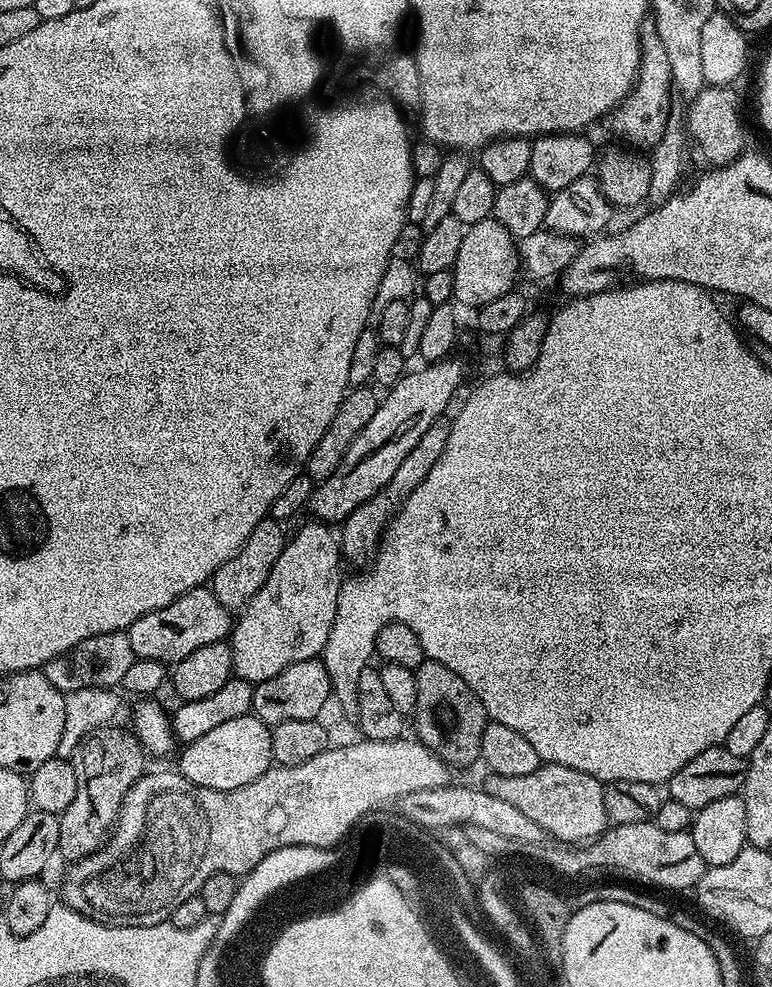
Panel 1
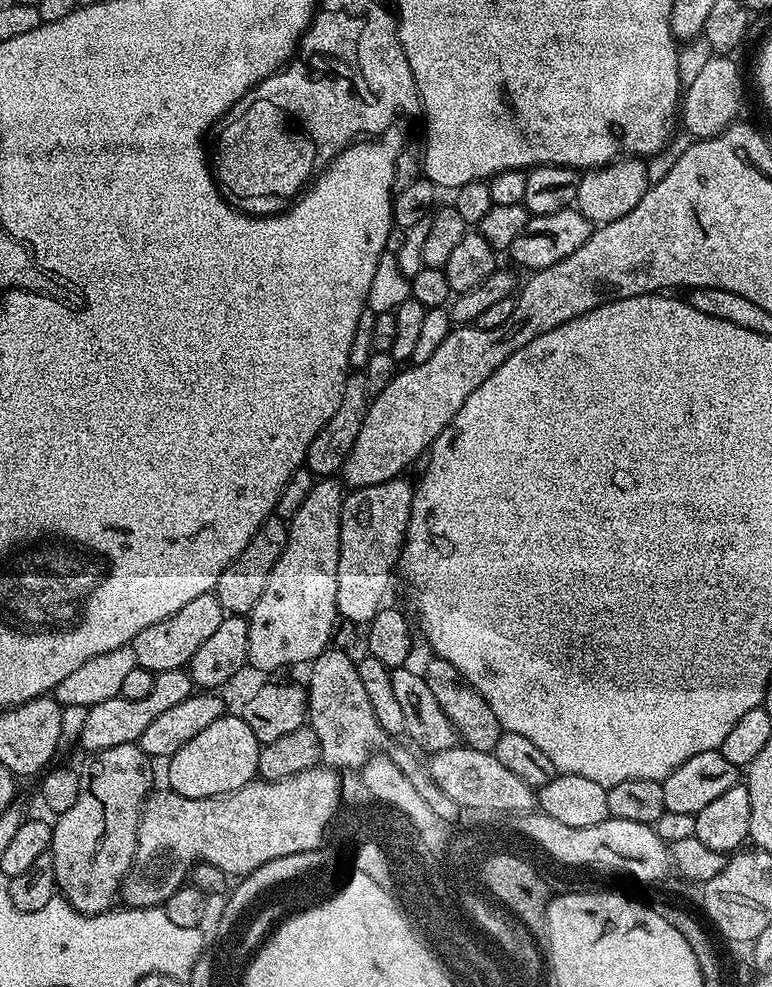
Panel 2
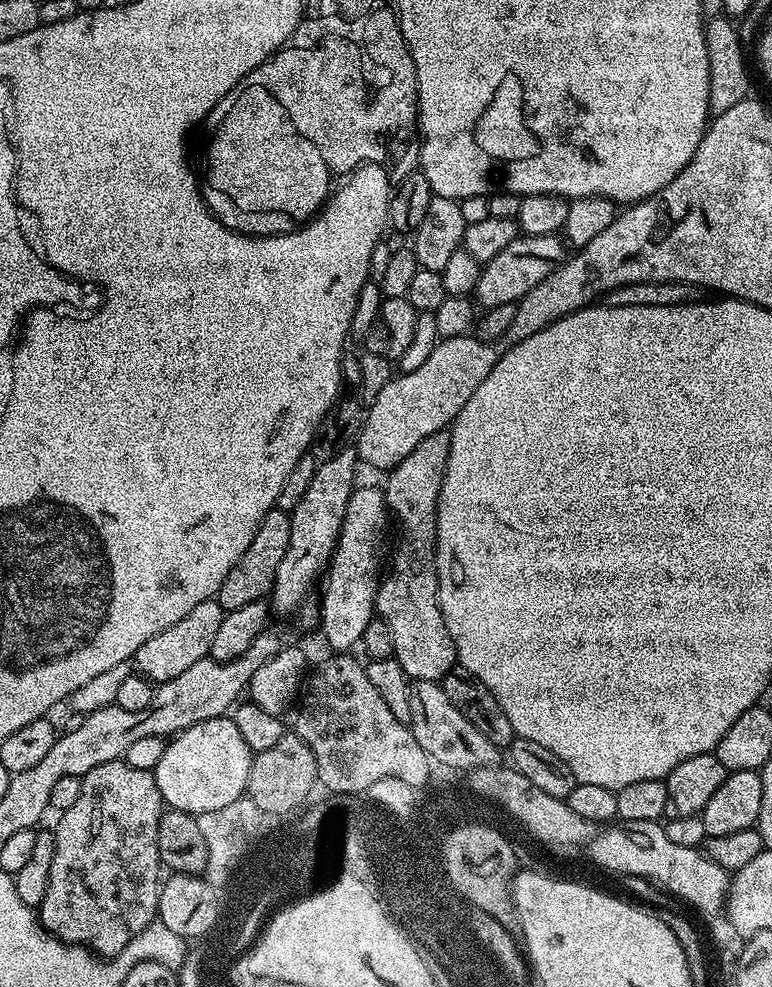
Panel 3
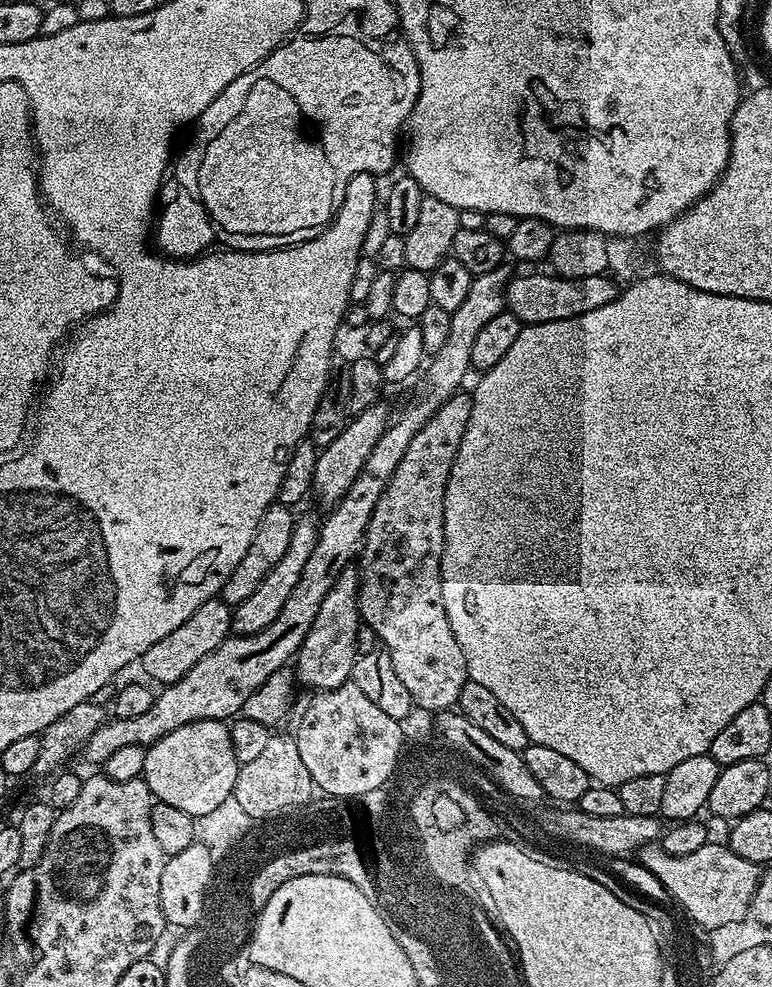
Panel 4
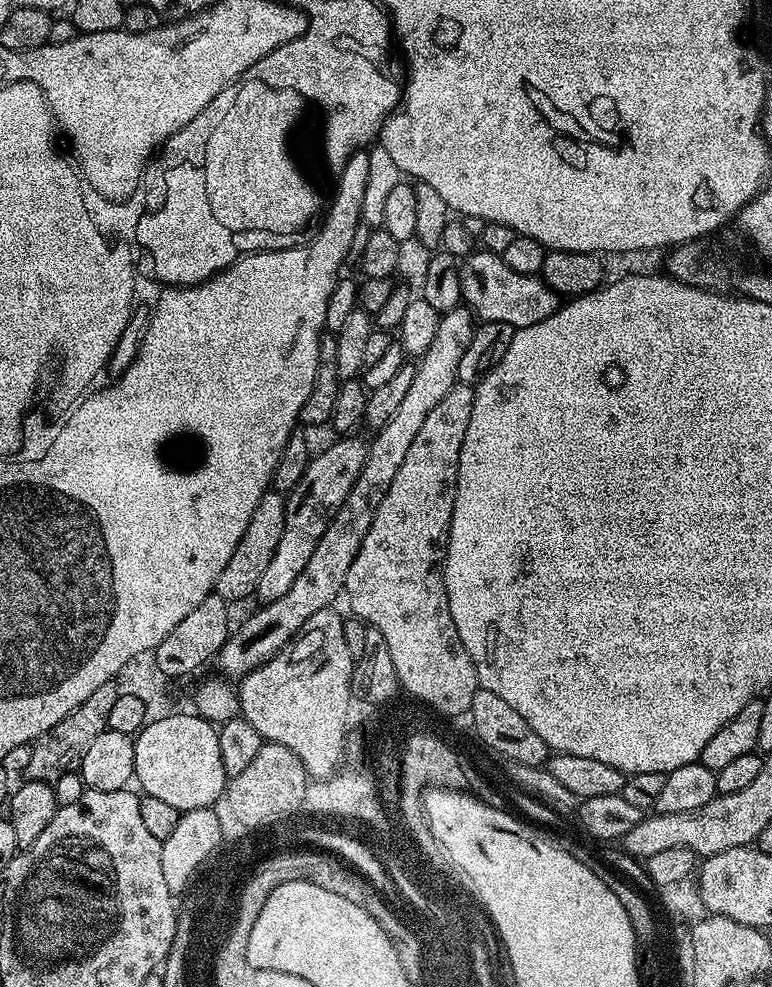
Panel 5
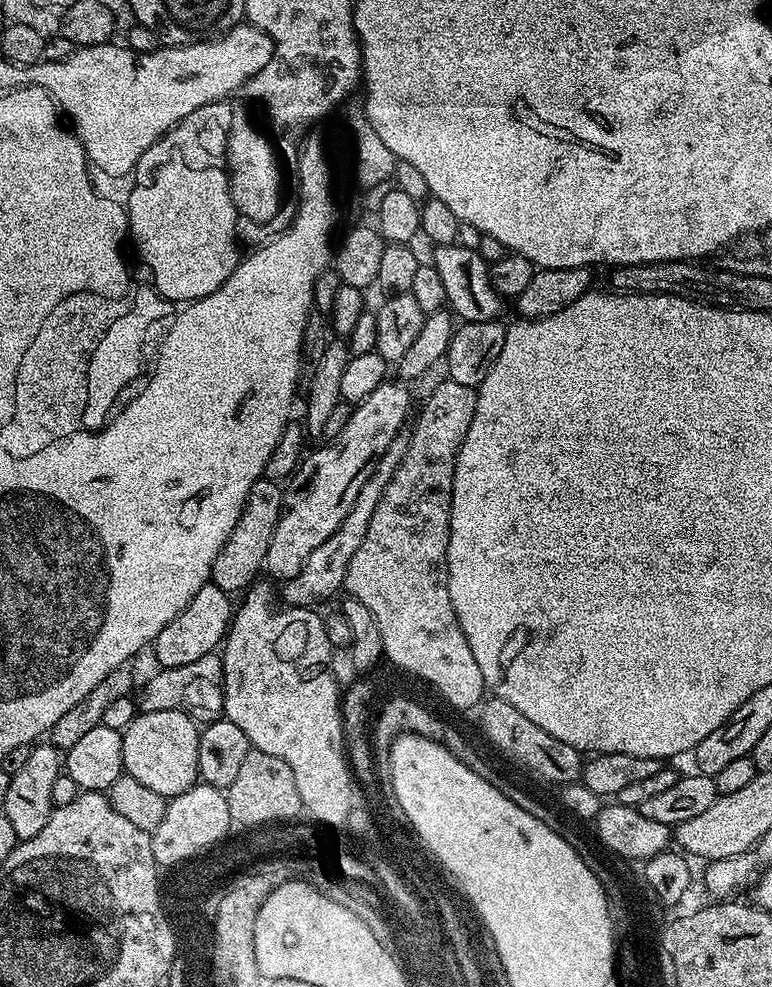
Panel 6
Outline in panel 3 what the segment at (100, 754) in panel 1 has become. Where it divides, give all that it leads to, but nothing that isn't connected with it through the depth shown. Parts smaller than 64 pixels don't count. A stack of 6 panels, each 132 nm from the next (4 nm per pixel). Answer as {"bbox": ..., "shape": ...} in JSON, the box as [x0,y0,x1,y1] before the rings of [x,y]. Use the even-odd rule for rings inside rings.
{"bbox":[38,758,166,958],"shape":[[[123,758],[102,762],[102,766],[94,766],[84,776],[80,777],[82,791],[74,806],[70,806],[64,812],[59,813],[56,828],[54,827],[54,862],[50,862],[50,876],[46,882],[46,892],[38,909],[38,923],[45,933],[64,941],[65,944],[78,944],[93,952],[101,958],[111,958],[121,952],[131,940],[152,924],[156,919],[156,907],[160,897],[160,885],[162,883],[162,865],[156,839],[158,838],[158,822],[161,812],[165,811],[166,805],[162,794],[158,790],[155,771],[137,770],[130,766]]]}

